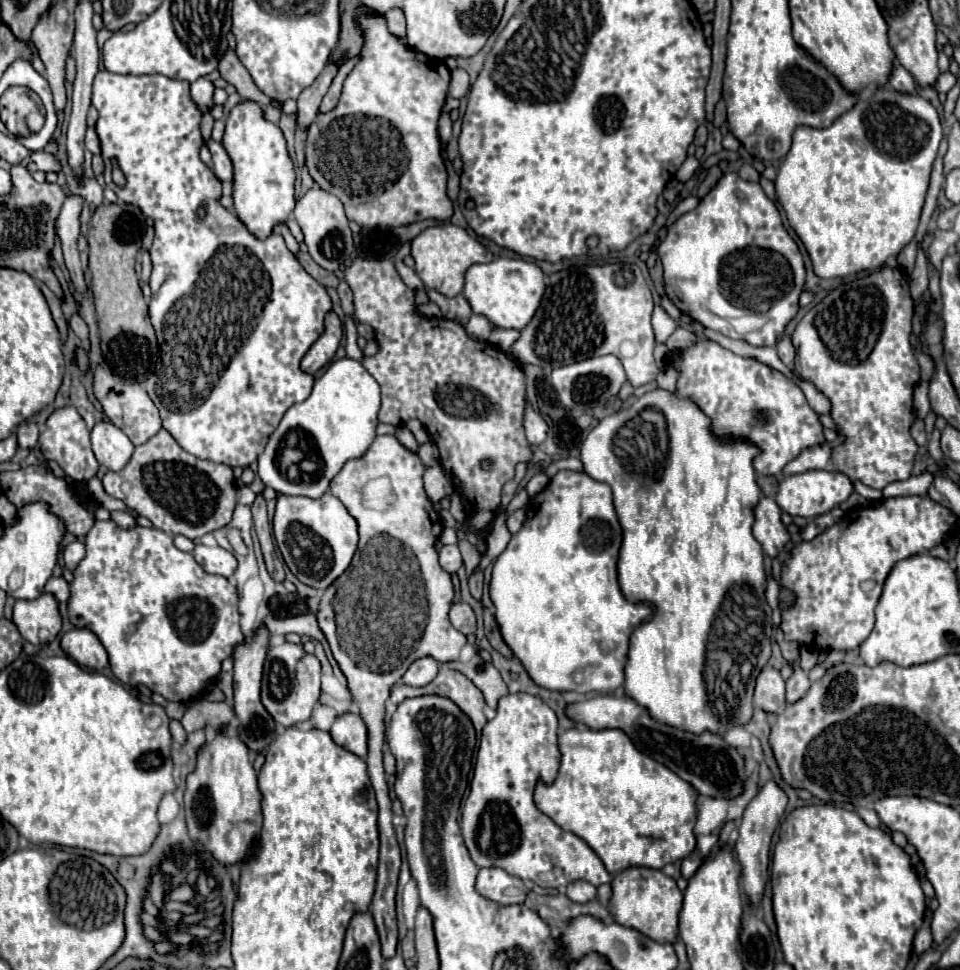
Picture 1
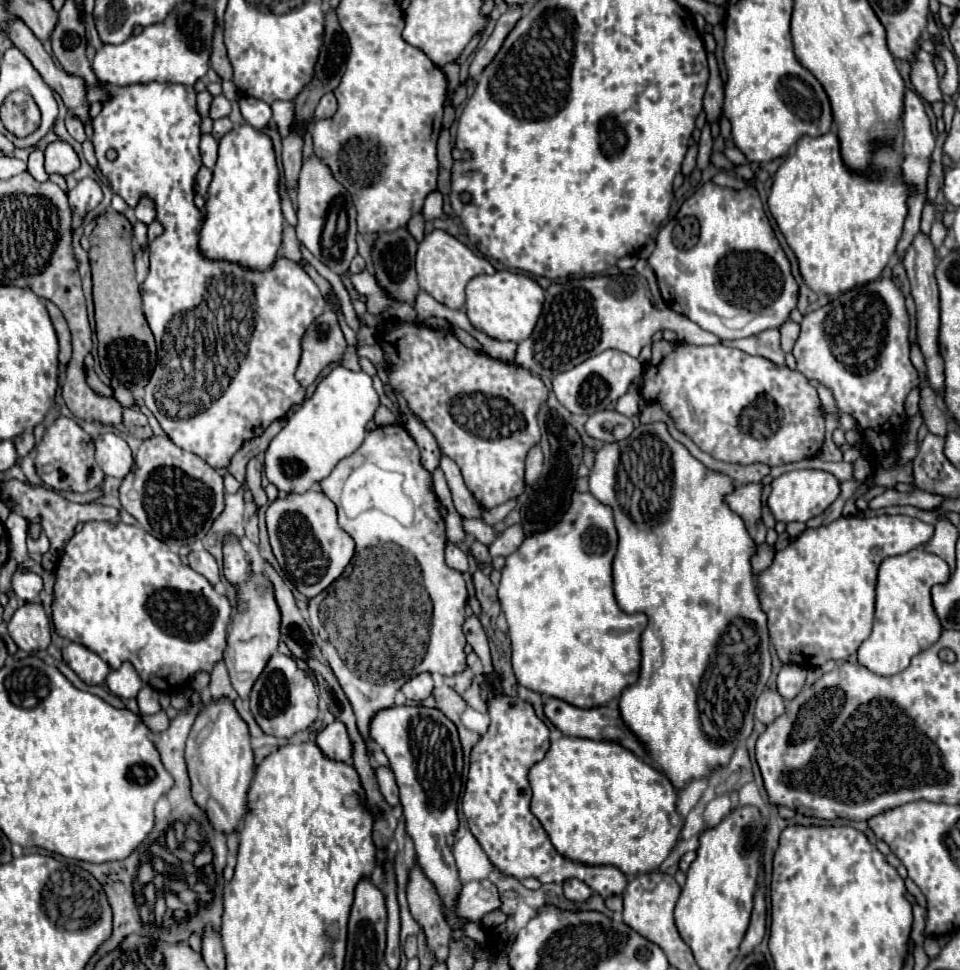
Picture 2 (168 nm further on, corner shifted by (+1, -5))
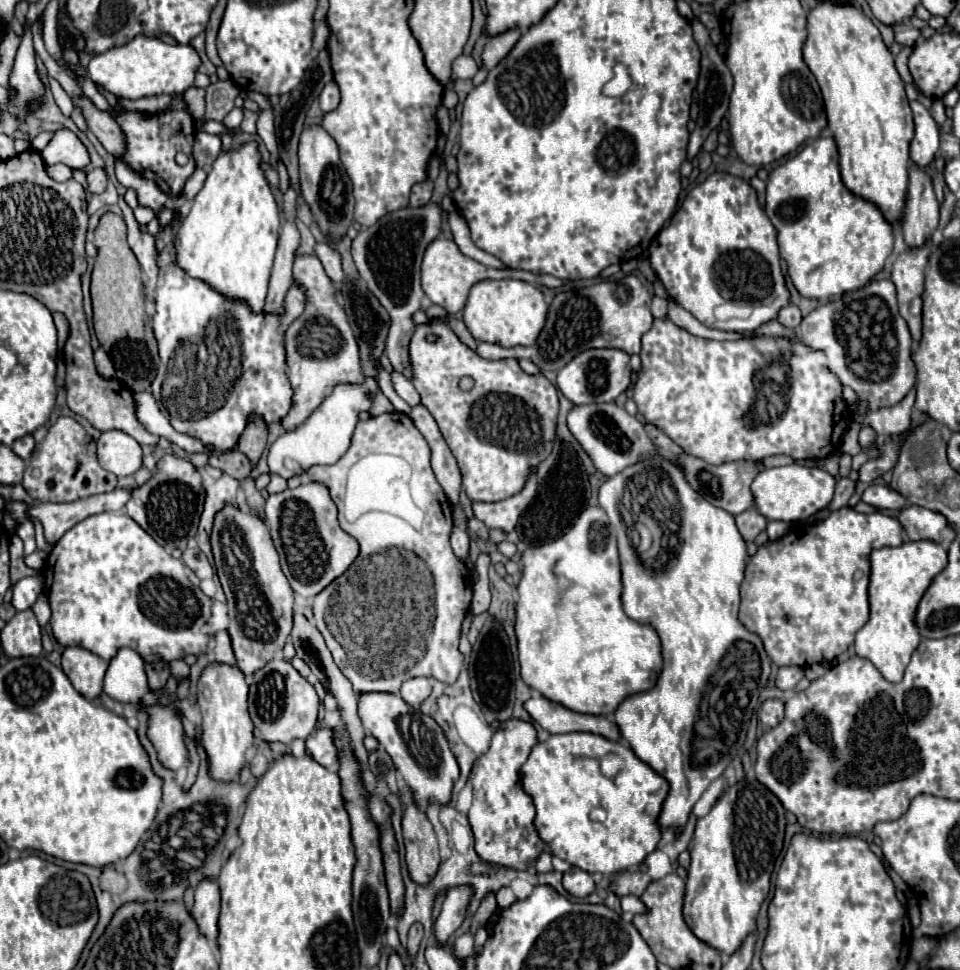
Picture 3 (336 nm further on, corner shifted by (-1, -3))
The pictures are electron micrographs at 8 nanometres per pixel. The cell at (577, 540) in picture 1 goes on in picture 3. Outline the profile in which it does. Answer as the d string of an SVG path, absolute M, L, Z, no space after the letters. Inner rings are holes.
M586 507L582 515L578 517L576 525L556 539L554 543L546 543L538 549L526 549L522 553L522 579L518 583L518 603L516 603L516 637L518 637L518 659L520 659L520 675L524 683L538 693L542 693L546 699L564 705L570 711L586 713L586 715L610 715L616 711L616 707L630 695L650 691L656 685L656 679L662 671L662 655L660 655L660 639L656 631L650 625L642 625L626 617L622 609L622 579L620 579L620 561L618 561L618 549L616 549L616 531L610 525L606 513L600 507Z

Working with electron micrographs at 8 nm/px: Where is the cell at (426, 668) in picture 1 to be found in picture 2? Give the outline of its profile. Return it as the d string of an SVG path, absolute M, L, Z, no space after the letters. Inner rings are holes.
M420 673L420 675L416 675L416 677L412 677L410 681L404 683L402 693L412 701L422 701L432 693L432 687L434 687L432 675L430 673Z

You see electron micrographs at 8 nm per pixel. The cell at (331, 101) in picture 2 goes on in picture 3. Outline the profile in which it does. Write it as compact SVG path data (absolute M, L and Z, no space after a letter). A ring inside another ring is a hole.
M328 81L320 93L320 109L324 113L328 111L334 111L340 103L340 91L338 91L338 85L334 81Z

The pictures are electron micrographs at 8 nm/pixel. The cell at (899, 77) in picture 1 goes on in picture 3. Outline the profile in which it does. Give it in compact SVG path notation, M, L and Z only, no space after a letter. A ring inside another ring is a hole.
M910 101L910 109L914 113L914 125L916 125L914 139L910 143L910 159L916 161L916 165L928 167L940 145L938 125L922 103Z

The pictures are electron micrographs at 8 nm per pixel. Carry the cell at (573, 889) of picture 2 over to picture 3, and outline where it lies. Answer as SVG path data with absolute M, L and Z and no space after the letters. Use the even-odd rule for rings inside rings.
M572 867L564 873L564 889L574 895L574 897L586 897L594 891L594 879L590 873L578 869L578 867Z

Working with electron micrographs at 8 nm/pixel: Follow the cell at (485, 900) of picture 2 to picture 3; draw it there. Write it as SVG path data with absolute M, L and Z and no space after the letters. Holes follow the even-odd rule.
M448 893L442 911L434 923L436 941L444 945L450 939L450 935L462 925L462 921L464 921L464 893Z

